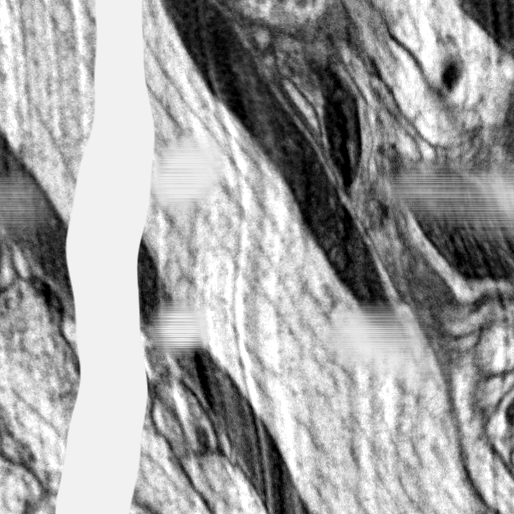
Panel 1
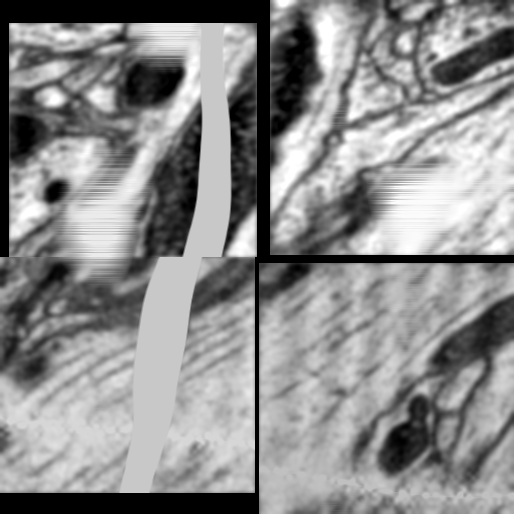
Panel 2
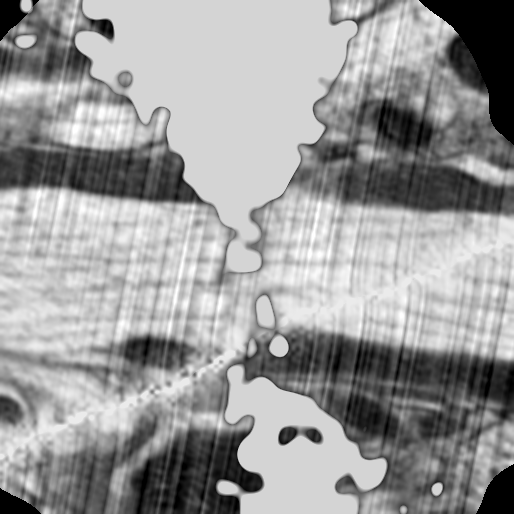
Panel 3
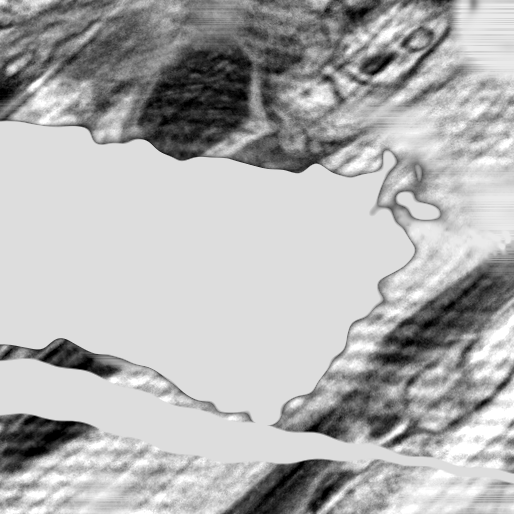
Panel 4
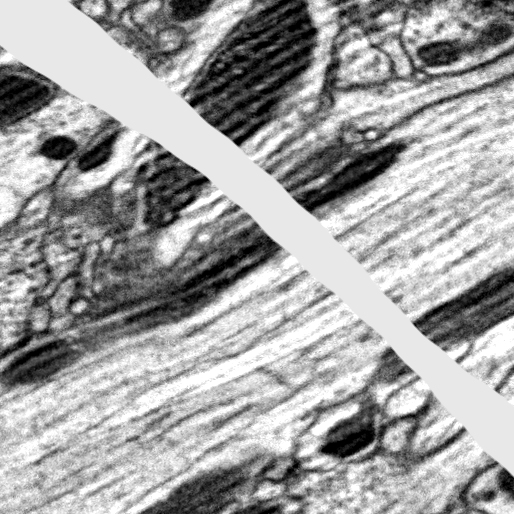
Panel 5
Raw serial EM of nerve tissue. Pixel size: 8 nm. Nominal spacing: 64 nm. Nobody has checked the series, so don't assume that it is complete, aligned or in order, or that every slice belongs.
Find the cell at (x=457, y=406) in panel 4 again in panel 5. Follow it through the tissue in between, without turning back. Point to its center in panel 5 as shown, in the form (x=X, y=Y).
(x=397, y=435)

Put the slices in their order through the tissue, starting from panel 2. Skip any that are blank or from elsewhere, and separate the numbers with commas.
2, 5, 3, 4, 1

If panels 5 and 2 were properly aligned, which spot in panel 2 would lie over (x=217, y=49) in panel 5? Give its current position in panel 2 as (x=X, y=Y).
(x=188, y=124)

